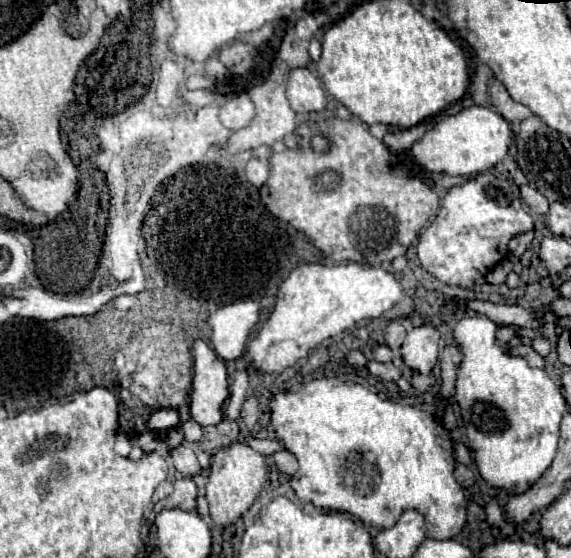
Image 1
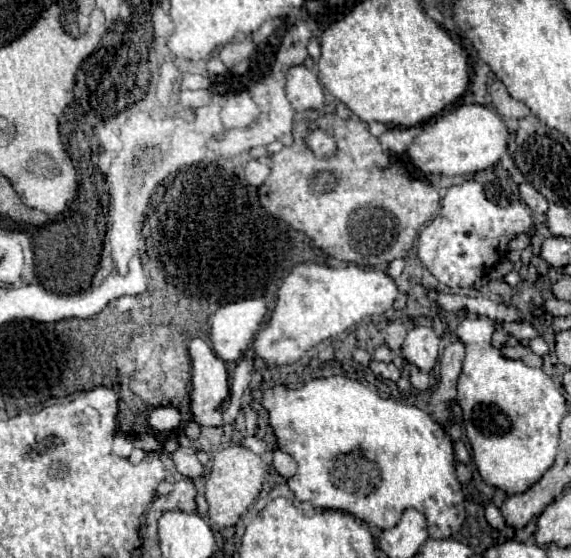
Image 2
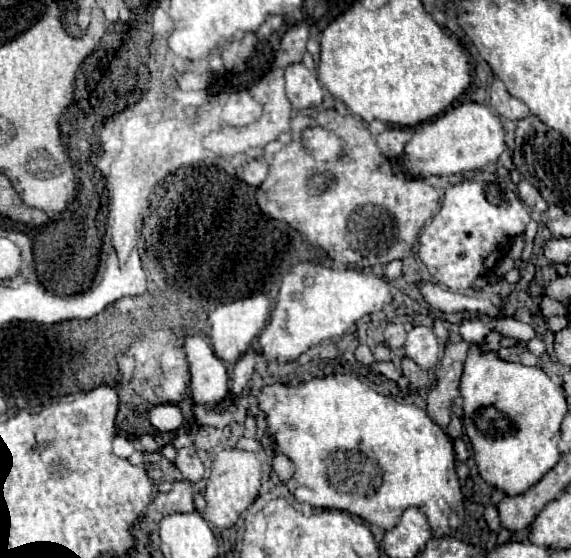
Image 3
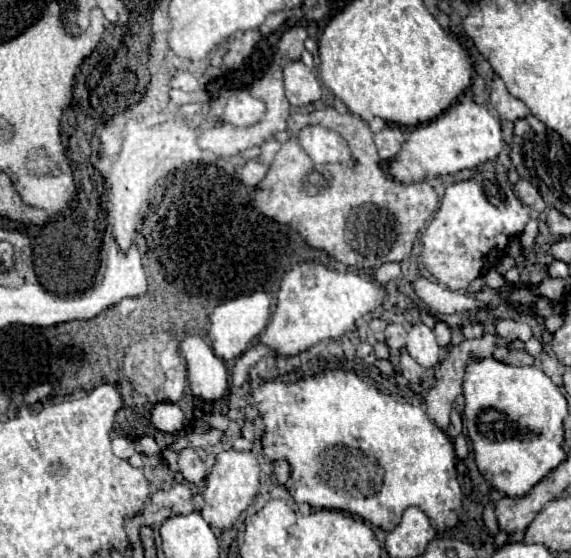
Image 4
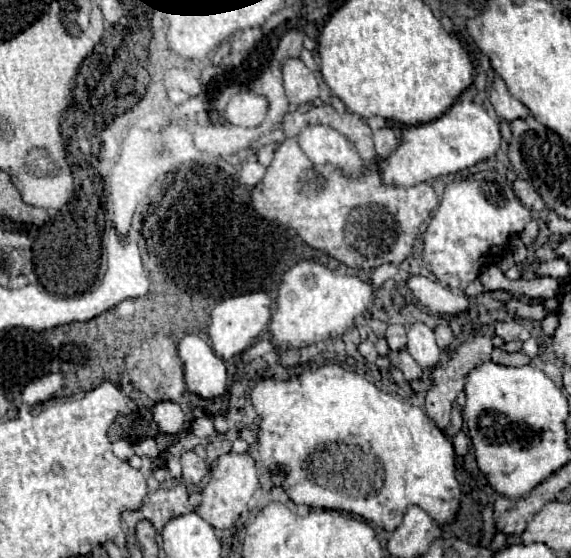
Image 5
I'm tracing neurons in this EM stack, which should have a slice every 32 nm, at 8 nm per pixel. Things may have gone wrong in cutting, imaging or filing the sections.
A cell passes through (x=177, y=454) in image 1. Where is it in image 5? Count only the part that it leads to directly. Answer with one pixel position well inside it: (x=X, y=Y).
(x=194, y=467)

